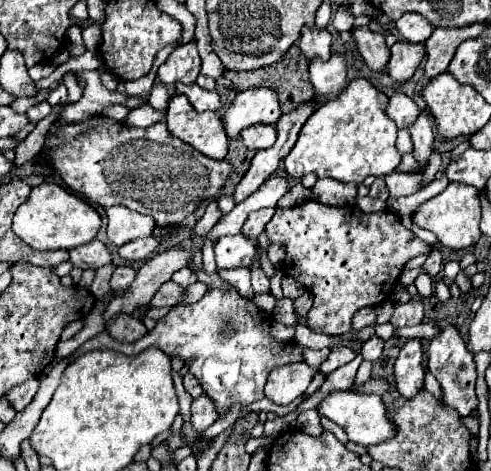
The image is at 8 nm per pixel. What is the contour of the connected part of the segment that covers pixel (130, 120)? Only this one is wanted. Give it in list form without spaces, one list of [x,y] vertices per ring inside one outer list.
[[[146,104],[137,109],[130,110],[124,123],[130,127],[146,128],[158,121],[162,121],[165,114]]]

